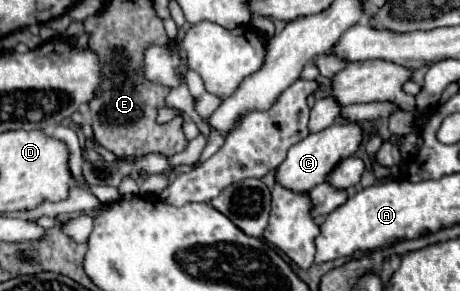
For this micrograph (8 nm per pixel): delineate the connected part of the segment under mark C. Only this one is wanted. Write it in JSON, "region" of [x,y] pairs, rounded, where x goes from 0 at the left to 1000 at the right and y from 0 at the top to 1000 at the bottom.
{"region":[[[735,405],[717,440],[674,460],[670,474],[661,474],[657,488],[639,495],[626,515],[622,550],[600,577],[600,625],[626,653],[635,653],[639,667],[661,667],[670,653],[678,653],[678,639],[691,639],[700,625],[709,625],[709,605],[722,591],[722,577],[765,536],[778,515],[778,495],[787,481],[787,440],[770,419],[743,419],[743,405]]]}

